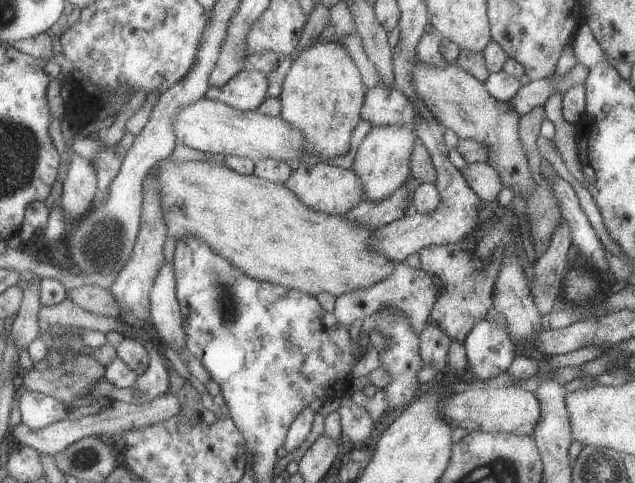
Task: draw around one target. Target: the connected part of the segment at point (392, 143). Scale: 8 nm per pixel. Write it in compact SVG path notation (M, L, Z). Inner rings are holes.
M393 124L374 126L358 146L348 164L361 179L365 200L383 200L405 184L411 172L411 152L417 140L416 126Z

